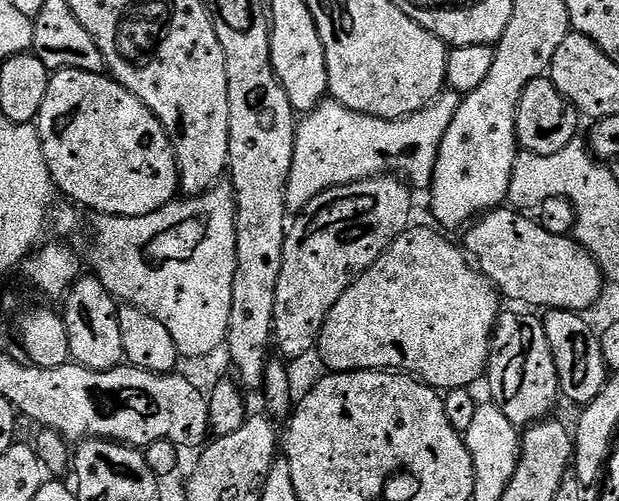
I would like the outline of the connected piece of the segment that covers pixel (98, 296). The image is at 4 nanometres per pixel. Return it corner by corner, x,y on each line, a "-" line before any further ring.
95,275
81,276
63,298
62,316
70,335
71,360
87,369
115,369
125,360
118,302

